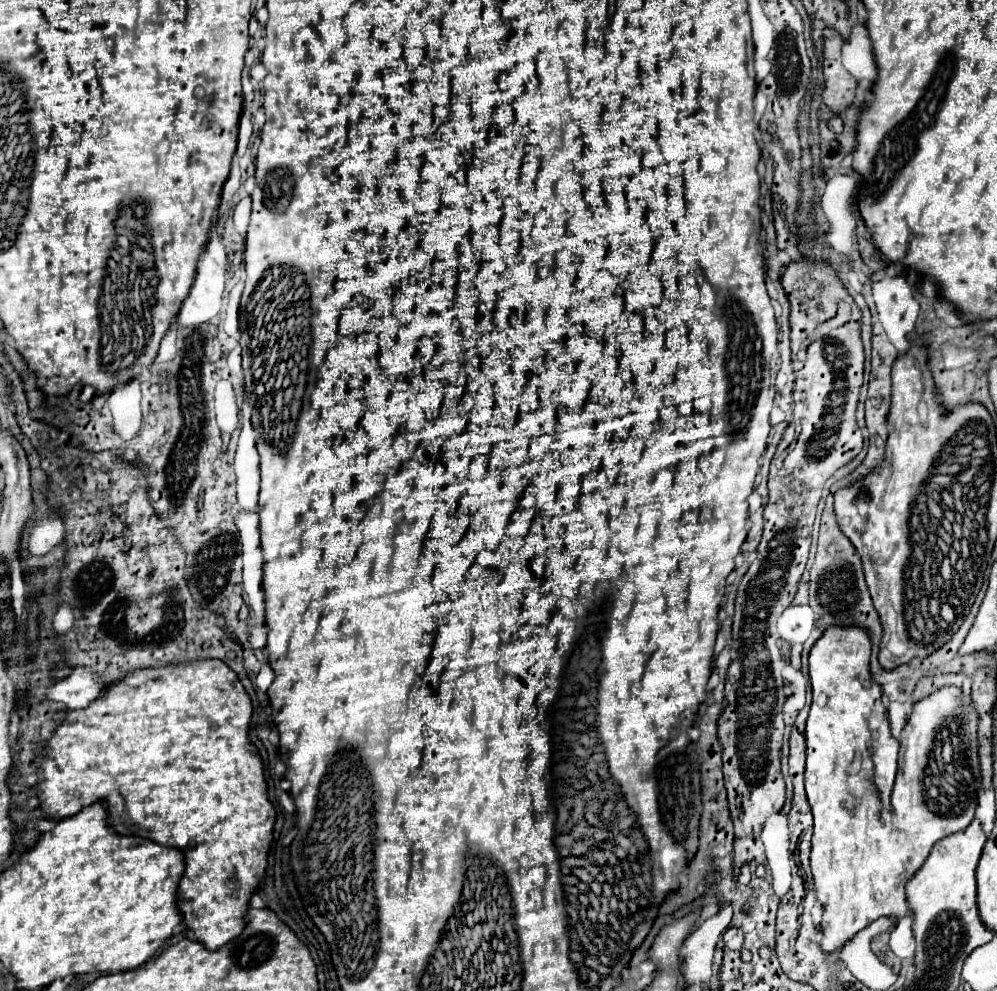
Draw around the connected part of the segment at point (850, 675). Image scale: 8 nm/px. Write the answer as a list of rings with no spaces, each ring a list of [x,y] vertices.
[[[831,626],[823,632],[823,636],[813,644],[811,652],[809,652],[809,676],[811,676],[811,688],[813,688],[813,704],[811,704],[811,712],[807,718],[807,768],[805,768],[805,790],[807,790],[807,800],[811,804],[813,810],[813,818],[815,818],[815,828],[813,828],[813,848],[811,848],[811,872],[815,874],[815,892],[817,898],[821,900],[821,904],[825,906],[823,912],[823,940],[821,940],[821,948],[825,952],[837,952],[843,948],[843,944],[853,938],[861,928],[865,928],[869,922],[881,918],[881,916],[893,916],[893,918],[901,918],[905,914],[907,908],[907,894],[905,894],[905,882],[921,868],[921,864],[925,862],[925,858],[929,856],[933,844],[949,834],[961,832],[965,830],[975,814],[977,808],[977,796],[981,790],[981,768],[979,768],[979,754],[977,754],[977,726],[979,726],[979,716],[977,710],[973,706],[973,702],[965,704],[963,702],[963,692],[957,686],[943,686],[937,688],[935,692],[931,692],[929,696],[921,698],[919,702],[913,704],[911,714],[901,730],[901,748],[899,748],[899,768],[897,768],[897,778],[895,778],[895,788],[891,794],[891,808],[893,808],[893,822],[901,822],[903,826],[897,824],[897,828],[891,828],[891,816],[885,820],[883,814],[883,802],[879,796],[879,788],[873,782],[873,774],[875,774],[875,756],[887,756],[887,748],[889,742],[899,742],[893,734],[891,734],[891,722],[887,718],[887,708],[883,706],[883,690],[881,686],[875,682],[871,670],[869,670],[869,658],[871,658],[871,634],[869,630],[861,630],[861,626]]]

